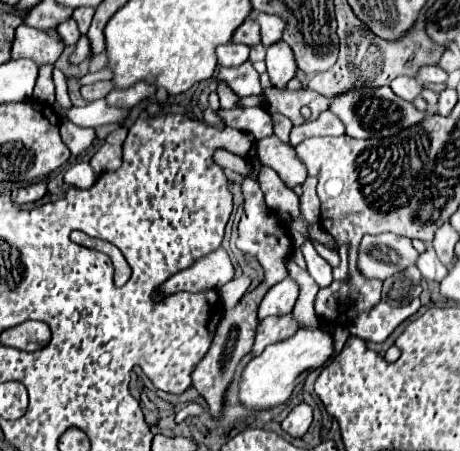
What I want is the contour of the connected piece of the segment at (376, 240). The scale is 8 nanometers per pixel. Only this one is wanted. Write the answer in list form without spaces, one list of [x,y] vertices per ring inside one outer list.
[[[396,234],[364,236],[358,248],[358,270],[370,280],[386,280],[392,274],[412,266],[416,260],[418,252],[412,242]]]

